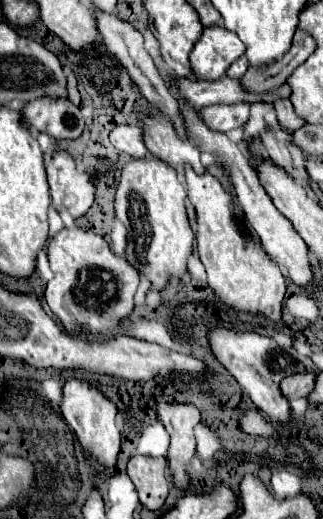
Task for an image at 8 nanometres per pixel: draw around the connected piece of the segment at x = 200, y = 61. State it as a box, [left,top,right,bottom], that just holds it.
[190,26,244,80]

